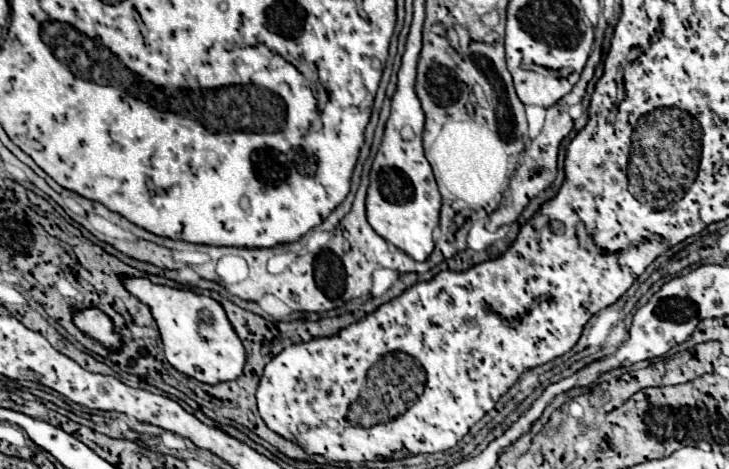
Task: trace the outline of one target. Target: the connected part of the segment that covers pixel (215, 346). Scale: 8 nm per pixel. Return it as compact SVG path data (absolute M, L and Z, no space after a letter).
M121 278L123 286L151 310L161 334L165 358L175 370L205 384L227 382L241 376L247 360L245 348L217 300L191 290L159 286L149 278Z

